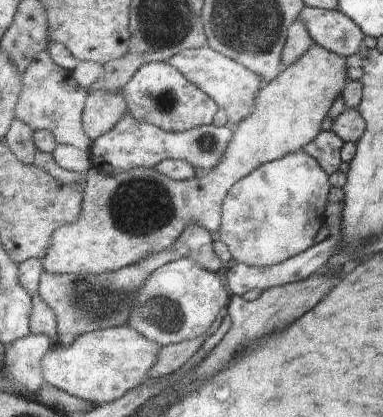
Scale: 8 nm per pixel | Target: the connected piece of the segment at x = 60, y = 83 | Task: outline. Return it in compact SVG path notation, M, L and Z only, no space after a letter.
M47 50L37 52L30 61L28 68L22 73L22 88L20 98L16 104L16 120L21 120L34 131L47 130L56 137L57 144L67 144L82 149L89 153L93 141L86 136L84 129L85 100L88 98L88 90L80 86L72 75L72 72L58 65Z

